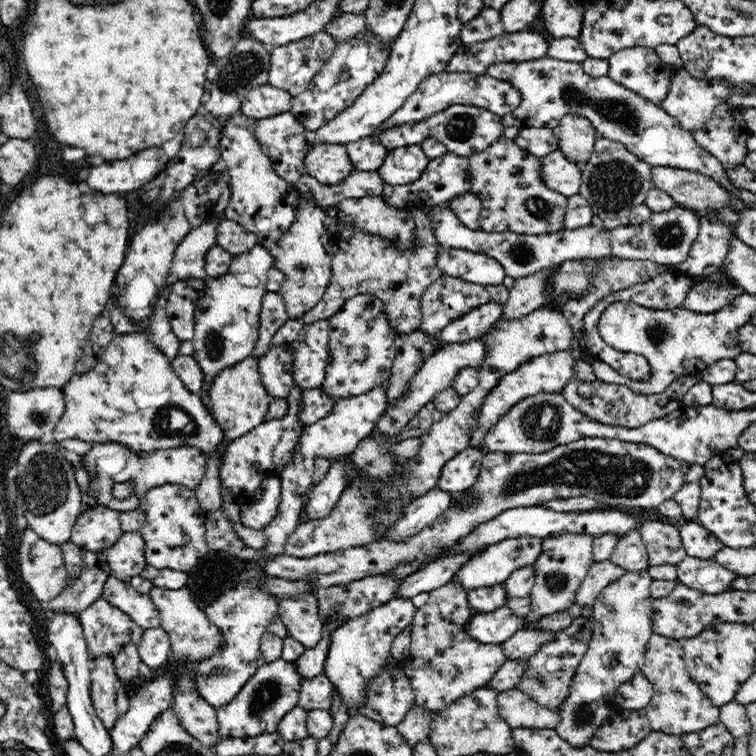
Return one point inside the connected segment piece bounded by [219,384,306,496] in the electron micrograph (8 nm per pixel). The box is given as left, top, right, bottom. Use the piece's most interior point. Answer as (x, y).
(262, 453)

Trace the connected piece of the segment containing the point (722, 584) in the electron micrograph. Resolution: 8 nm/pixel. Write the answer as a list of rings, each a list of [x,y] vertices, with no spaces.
[[[687,556],[677,565],[678,582],[705,594],[718,594],[732,591],[732,582],[738,578],[736,573],[724,569],[718,562],[710,559]]]

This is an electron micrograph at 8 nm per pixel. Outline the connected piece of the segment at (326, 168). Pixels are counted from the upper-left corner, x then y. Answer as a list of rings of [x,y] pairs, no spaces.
[[[334,143],[308,146],[304,165],[306,175],[313,176],[325,185],[338,184],[354,170],[345,145]]]

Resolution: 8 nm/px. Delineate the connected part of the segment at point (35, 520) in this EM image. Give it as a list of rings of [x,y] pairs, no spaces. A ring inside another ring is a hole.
[[[29,441],[20,451],[18,458],[18,490],[24,498],[24,516],[29,527],[46,542],[61,546],[71,540],[71,530],[83,510],[81,490],[75,479],[73,464],[60,454],[61,448],[56,442],[42,444]]]

